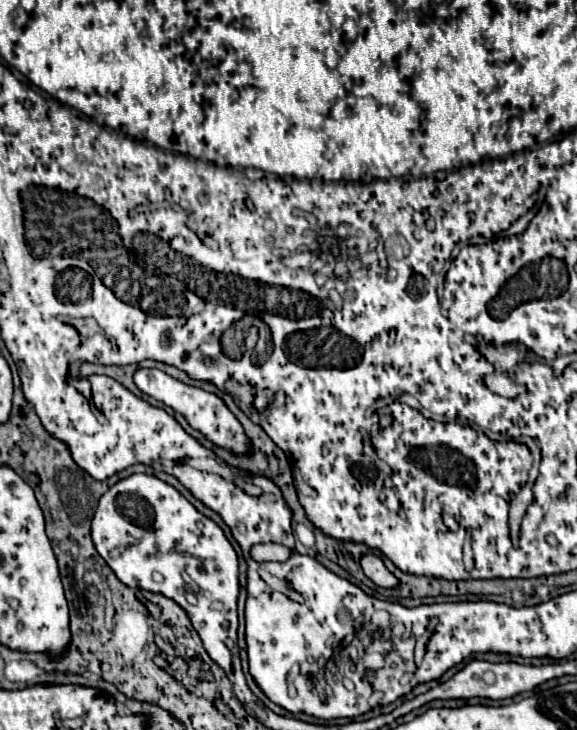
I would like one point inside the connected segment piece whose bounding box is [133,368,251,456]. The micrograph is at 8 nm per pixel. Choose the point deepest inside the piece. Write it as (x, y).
(205, 412)

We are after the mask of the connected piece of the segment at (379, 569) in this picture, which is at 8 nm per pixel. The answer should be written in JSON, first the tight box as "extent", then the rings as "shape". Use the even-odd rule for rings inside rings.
{"extent":[361,554,399,588],"shape":[[[367,554],[361,558],[361,566],[363,566],[365,576],[369,580],[373,580],[377,586],[381,586],[381,588],[397,588],[399,586],[399,580],[385,568],[381,558]]]}

